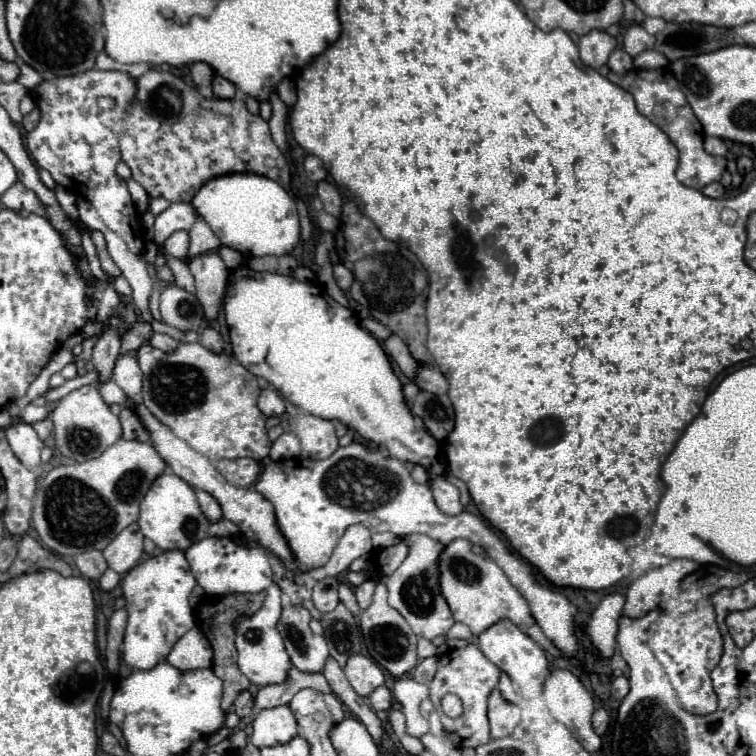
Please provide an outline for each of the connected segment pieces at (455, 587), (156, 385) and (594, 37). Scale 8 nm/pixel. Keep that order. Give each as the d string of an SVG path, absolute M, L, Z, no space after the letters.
M454 540L446 546L440 556L440 572L442 594L450 604L454 620L466 624L474 636L480 636L500 620L510 620L516 626L534 624L526 598L510 584L502 568L494 564L494 560L490 560L486 554L474 554L468 540Z
M184 342L174 352L162 352L150 348L150 344L142 344L138 364L144 372L142 404L192 450L212 462L242 456L260 462L268 456L270 440L264 426L266 416L256 406L260 396L258 378L232 354L216 354L198 342Z
M590 30L578 42L580 60L590 68L600 68L608 62L612 50L616 46L616 38L604 30Z

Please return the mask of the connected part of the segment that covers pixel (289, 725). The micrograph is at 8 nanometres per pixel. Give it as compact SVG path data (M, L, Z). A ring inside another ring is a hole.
M288 706L258 712L252 726L254 734L250 736L250 742L258 748L288 744L298 734L296 718Z

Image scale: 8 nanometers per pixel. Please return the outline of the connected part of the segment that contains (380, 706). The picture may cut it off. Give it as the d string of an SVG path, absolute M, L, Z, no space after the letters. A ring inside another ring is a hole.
M386 686L376 688L376 690L372 692L372 696L370 696L370 704L372 704L374 710L384 710L384 712L388 712L388 710L392 708L392 694L390 694L390 690L388 690Z

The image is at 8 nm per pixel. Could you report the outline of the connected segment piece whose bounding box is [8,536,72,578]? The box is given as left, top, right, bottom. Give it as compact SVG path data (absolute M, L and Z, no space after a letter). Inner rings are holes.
M22 536L22 540L18 544L18 556L16 556L14 564L10 566L8 574L12 578L16 578L16 576L22 576L22 574L36 572L40 568L58 570L62 576L70 576L72 574L72 568L70 568L70 564L66 560L58 558L48 548L42 548L32 536Z

